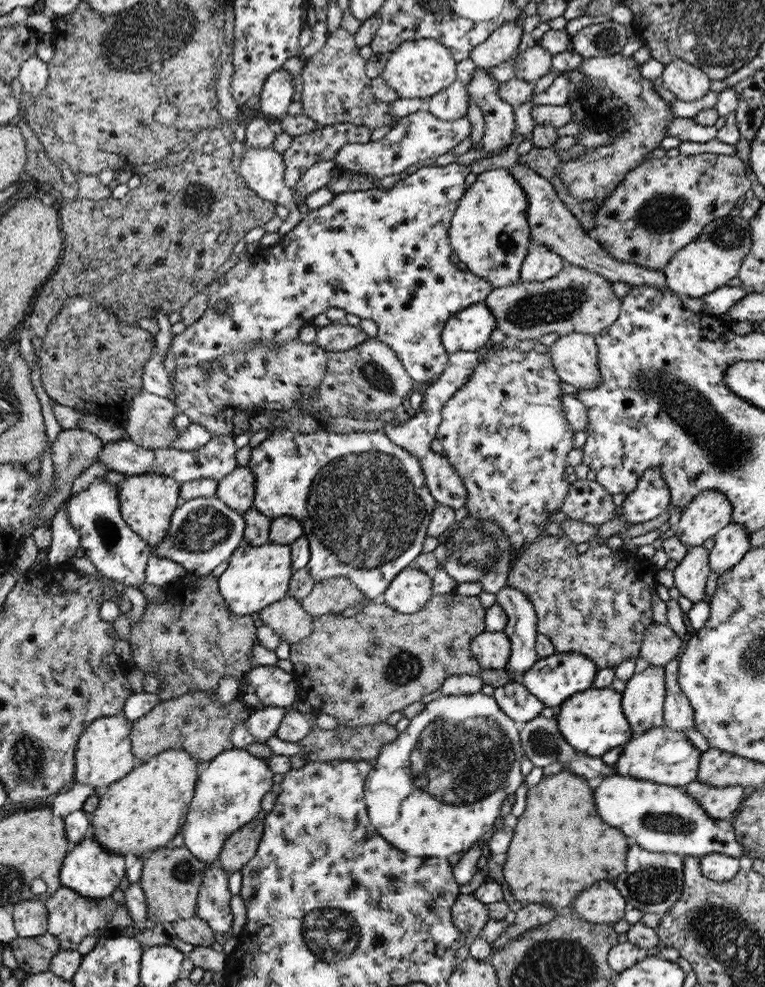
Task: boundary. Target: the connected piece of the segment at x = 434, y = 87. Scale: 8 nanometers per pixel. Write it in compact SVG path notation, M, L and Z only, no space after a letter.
M432 38L403 42L389 54L381 77L395 90L398 98L433 97L457 81L456 62L448 49Z

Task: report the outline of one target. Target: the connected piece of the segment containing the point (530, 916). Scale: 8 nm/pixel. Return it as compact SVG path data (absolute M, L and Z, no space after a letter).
M528 903L517 912L517 917L510 923L503 933L491 943L491 948L502 948L518 939L522 933L531 928L552 922L558 912L547 905Z

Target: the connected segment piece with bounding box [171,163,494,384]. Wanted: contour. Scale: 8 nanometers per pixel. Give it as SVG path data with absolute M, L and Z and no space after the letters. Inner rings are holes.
M451 163L446 166L439 165L419 165L416 172L409 172L409 175L400 179L391 188L383 188L381 186L372 187L364 191L351 191L339 193L332 199L328 204L321 206L317 209L310 209L308 214L301 218L301 221L295 228L292 228L288 233L283 234L281 241L274 246L264 247L260 246L250 254L247 254L241 261L230 268L228 272L224 272L224 276L220 280L214 280L208 285L208 305L206 307L202 318L198 322L194 322L192 326L188 326L182 334L173 336L171 347L174 353L174 360L176 367L193 367L200 362L212 362L218 360L220 357L224 357L226 353L234 352L238 349L250 350L254 345L257 345L258 341L264 341L271 349L277 349L279 345L285 344L285 342L293 341L298 339L298 332L306 322L310 322L314 316L324 314L329 308L341 308L348 314L355 314L360 319L369 319L376 322L377 325L377 337L376 339L381 340L389 344L400 357L401 362L404 363L408 373L412 375L413 379L420 384L423 382L432 382L435 378L441 376L442 373L449 366L449 353L443 343L442 334L445 329L445 324L454 317L461 310L468 308L470 305L478 303L485 303L487 298L493 293L494 286L490 284L488 280L478 277L472 273L460 272L452 262L450 262L450 252L452 244L449 239L449 228L452 225L453 214L458 208L458 200L462 198L464 192L464 178L466 174L471 174L468 165L461 165L459 163ZM220 300L226 300L230 305L230 310L222 312L215 307L216 303Z

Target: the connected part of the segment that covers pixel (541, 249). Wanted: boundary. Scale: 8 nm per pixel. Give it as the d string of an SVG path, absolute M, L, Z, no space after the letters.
M533 242L521 270L521 282L549 281L549 278L561 273L564 266L565 260L557 251L550 250L544 244Z

